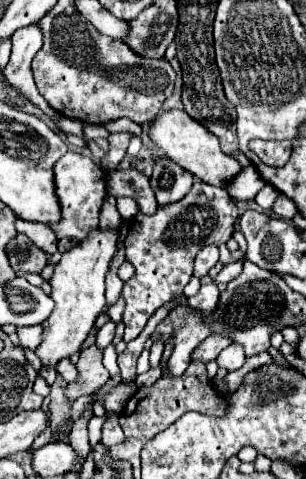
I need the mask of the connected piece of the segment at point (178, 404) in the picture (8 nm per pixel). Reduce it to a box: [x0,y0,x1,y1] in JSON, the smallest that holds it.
[107,362,229,460]

